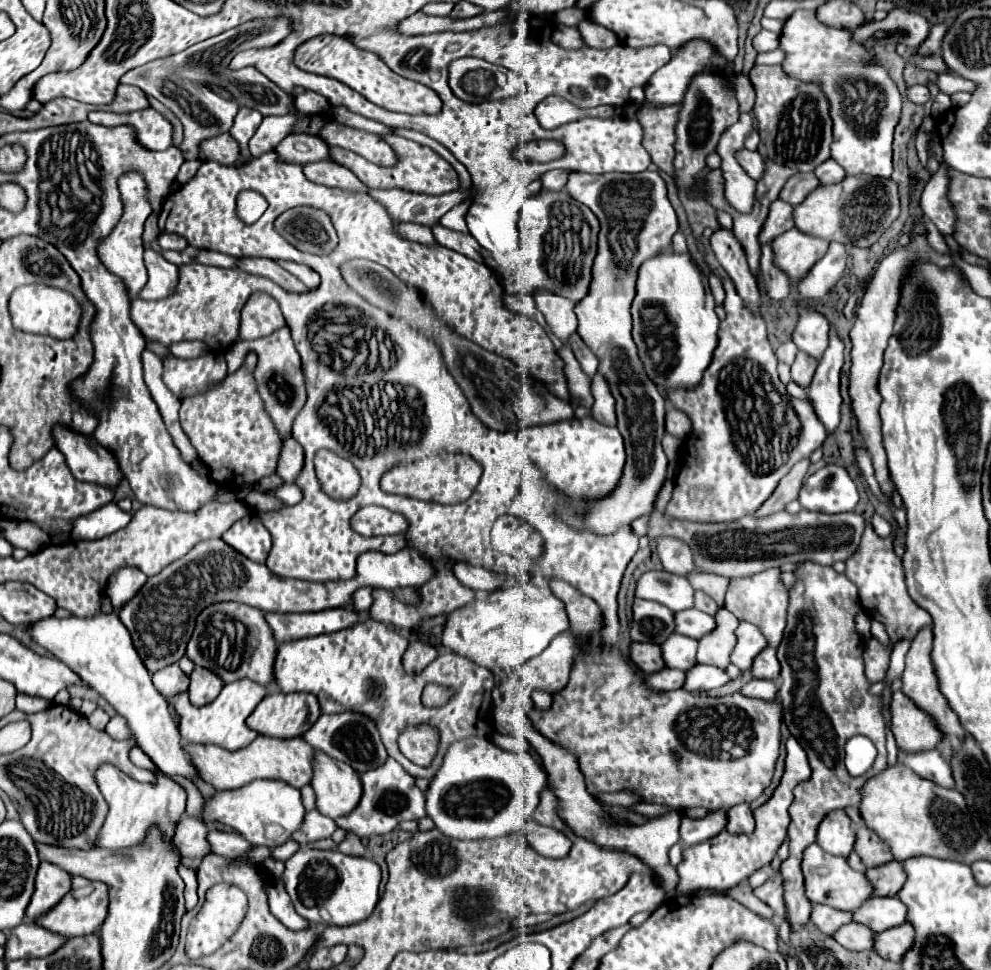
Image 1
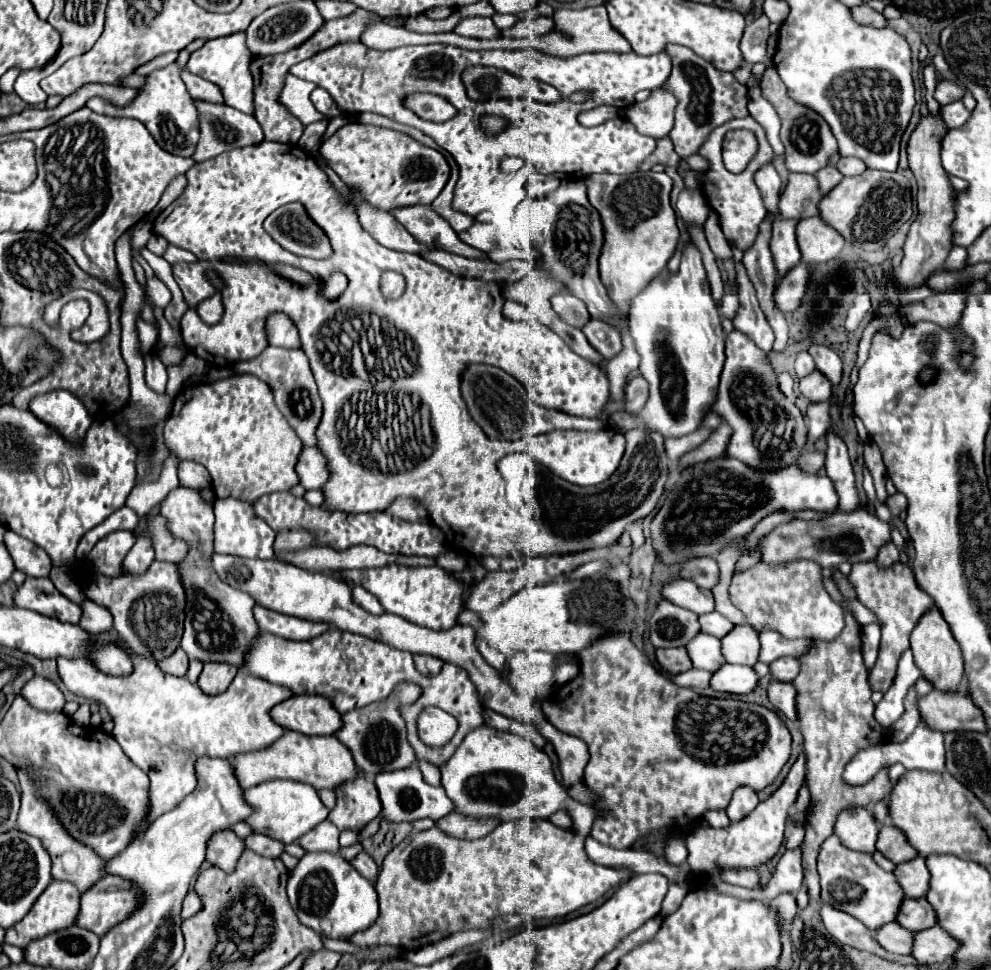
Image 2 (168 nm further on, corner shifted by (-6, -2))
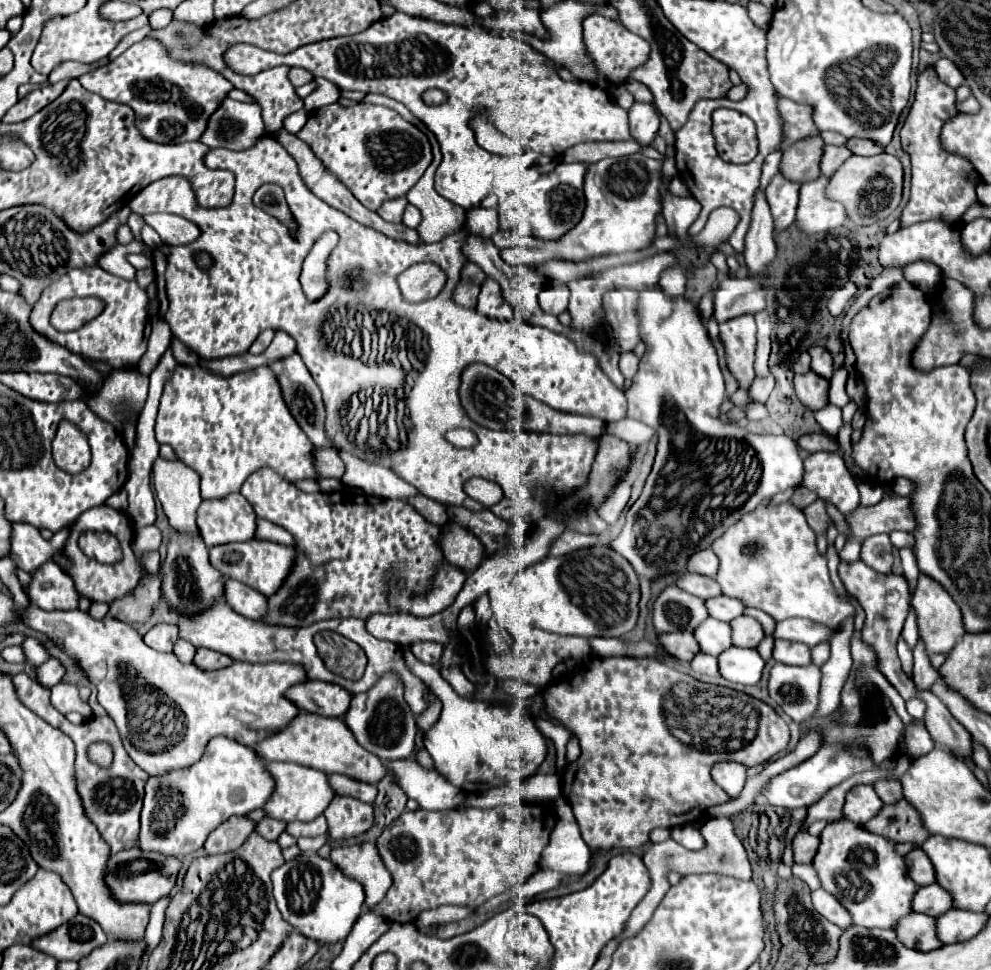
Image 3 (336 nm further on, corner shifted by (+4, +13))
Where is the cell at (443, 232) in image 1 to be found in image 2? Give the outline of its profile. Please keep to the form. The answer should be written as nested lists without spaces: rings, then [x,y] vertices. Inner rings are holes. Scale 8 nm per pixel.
[[[474,222],[472,228],[464,230],[458,234],[466,244],[472,244],[474,248],[480,248],[484,252],[490,252],[498,246],[498,232],[494,228],[494,224],[482,224],[482,222]]]

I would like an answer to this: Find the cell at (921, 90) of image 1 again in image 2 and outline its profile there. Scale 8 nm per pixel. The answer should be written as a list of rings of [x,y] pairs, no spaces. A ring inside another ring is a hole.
[[[942,78],[938,84],[936,84],[936,92],[934,92],[934,98],[944,106],[944,104],[950,104],[954,100],[962,100],[964,96],[964,88],[954,82],[954,80],[948,80],[948,78]]]

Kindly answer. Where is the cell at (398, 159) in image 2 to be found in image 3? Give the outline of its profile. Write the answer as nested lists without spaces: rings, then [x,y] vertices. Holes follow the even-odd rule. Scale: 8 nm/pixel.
[[[332,103],[310,113],[308,123],[296,135],[312,147],[316,157],[322,159],[324,167],[332,171],[350,189],[350,193],[370,211],[376,211],[388,199],[404,197],[432,163],[432,149],[428,137],[412,123],[404,121],[396,111],[378,105],[358,103],[354,107],[342,107],[338,103]]]

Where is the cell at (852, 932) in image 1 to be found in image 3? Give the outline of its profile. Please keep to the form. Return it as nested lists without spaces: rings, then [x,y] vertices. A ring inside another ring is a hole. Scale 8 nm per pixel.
[[[908,913],[898,921],[894,927],[898,933],[898,941],[902,941],[908,949],[914,951],[932,951],[942,947],[942,943],[936,939],[934,931],[934,917],[922,915],[922,913]]]

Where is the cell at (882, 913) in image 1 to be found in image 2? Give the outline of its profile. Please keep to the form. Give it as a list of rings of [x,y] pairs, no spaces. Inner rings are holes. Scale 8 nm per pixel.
[[[926,898],[906,900],[904,908],[900,908],[898,924],[902,924],[904,928],[912,932],[920,932],[920,930],[936,926],[936,912]]]

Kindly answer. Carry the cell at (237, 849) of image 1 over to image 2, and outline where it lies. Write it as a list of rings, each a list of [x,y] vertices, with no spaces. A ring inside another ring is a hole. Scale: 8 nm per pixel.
[[[252,834],[244,842],[248,850],[254,850],[256,854],[266,856],[266,858],[278,858],[284,852],[284,844],[280,840],[274,840],[264,834]]]

